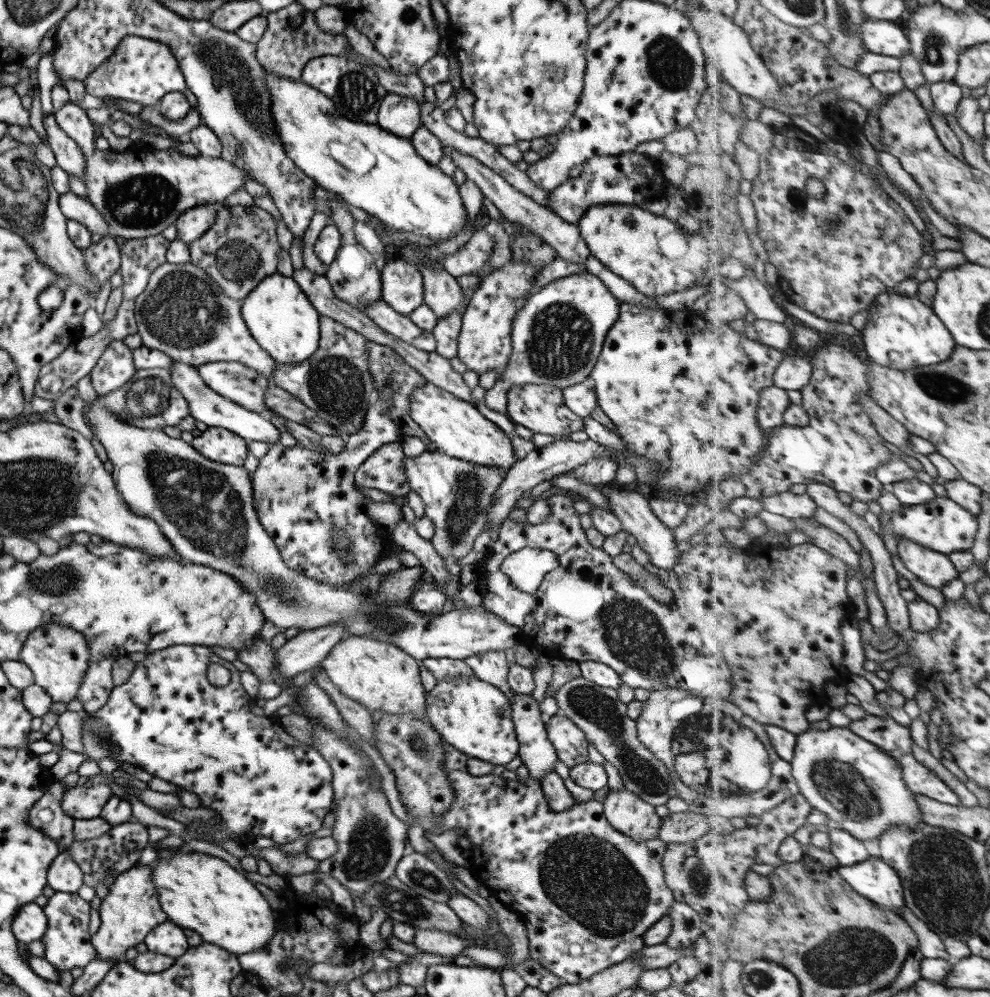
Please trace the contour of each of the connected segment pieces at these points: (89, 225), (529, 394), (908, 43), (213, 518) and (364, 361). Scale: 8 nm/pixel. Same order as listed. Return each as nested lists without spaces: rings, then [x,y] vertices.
[[[68,192],[59,196],[59,206],[66,219],[82,224],[92,234],[109,234],[108,224],[88,200]]]
[[[532,383],[514,385],[508,389],[507,413],[513,422],[526,426],[533,434],[567,438],[572,432],[584,430],[583,418],[564,404],[563,389],[560,387]]]
[[[868,19],[868,21],[864,21],[864,23],[862,23],[862,26],[857,26],[856,24],[856,27],[860,27],[860,32],[862,32],[862,35],[860,35],[860,38],[862,38],[864,42],[866,42],[866,46],[868,46],[868,50],[875,52],[876,54],[884,54],[884,56],[895,56],[896,58],[902,58],[904,57],[904,55],[908,55],[913,52],[912,40],[910,36],[908,36],[908,32],[904,32],[904,30],[902,30],[902,28],[898,26],[898,24],[896,24],[894,21],[885,21],[885,20],[880,20],[880,19]]]
[[[99,396],[92,403],[84,404],[84,415],[94,428],[94,436],[106,449],[107,457],[112,464],[112,477],[124,502],[136,516],[146,516],[158,524],[160,532],[168,538],[172,548],[178,552],[184,563],[200,563],[214,570],[220,570],[234,576],[246,592],[256,596],[256,606],[262,610],[266,620],[280,628],[298,628],[300,632],[322,628],[332,622],[346,624],[346,635],[366,636],[380,642],[394,644],[402,648],[414,660],[426,658],[464,658],[492,650],[513,652],[520,645],[516,640],[518,626],[512,626],[488,612],[484,604],[468,606],[462,610],[452,609],[440,615],[424,615],[414,609],[402,606],[384,607],[368,603],[366,590],[353,587],[330,585],[290,569],[272,538],[264,530],[253,504],[253,488],[249,474],[243,466],[234,466],[214,462],[204,458],[191,443],[181,438],[172,438],[162,429],[144,429],[128,424],[106,408]]]
[[[320,313],[319,346],[306,360],[292,365],[276,363],[270,384],[282,388],[300,399],[304,405],[316,411],[347,436],[356,433],[364,425],[368,407],[374,403],[378,392],[368,363],[367,339],[344,323]]]

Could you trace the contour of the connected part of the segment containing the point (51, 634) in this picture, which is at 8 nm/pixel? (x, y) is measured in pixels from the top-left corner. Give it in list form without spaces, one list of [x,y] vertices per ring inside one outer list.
[[[50,622],[28,634],[19,655],[20,660],[32,671],[34,684],[40,686],[53,702],[71,703],[74,701],[84,674],[88,671],[88,657],[90,657],[90,648],[82,632]]]

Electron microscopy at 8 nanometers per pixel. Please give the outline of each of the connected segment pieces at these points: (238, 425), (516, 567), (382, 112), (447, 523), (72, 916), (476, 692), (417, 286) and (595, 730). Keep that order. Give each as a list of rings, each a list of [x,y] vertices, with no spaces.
[[[174,361],[172,363],[172,370],[170,370],[172,382],[178,388],[178,392],[185,396],[188,400],[188,408],[190,408],[190,415],[196,420],[204,422],[208,427],[226,428],[238,434],[246,441],[260,440],[268,444],[279,442],[280,431],[270,422],[266,414],[258,414],[258,412],[250,412],[243,406],[232,402],[214,392],[200,377],[198,369],[192,365],[184,363],[184,361]]]
[[[524,547],[503,560],[501,574],[506,574],[518,590],[533,595],[546,574],[558,565],[558,557],[552,551]]]
[[[388,93],[378,107],[377,125],[400,138],[409,139],[423,124],[420,109],[416,100]]]
[[[436,446],[434,449],[426,449],[416,457],[404,457],[404,470],[411,490],[414,490],[425,504],[425,515],[434,523],[435,533],[430,540],[433,547],[442,558],[446,558],[447,564],[457,563],[460,558],[464,558],[472,550],[474,540],[484,532],[488,512],[490,512],[488,508],[492,506],[494,492],[504,482],[506,473],[503,473],[500,467],[454,458],[442,453]]]
[[[55,892],[52,897],[48,897],[48,901],[43,907],[43,911],[48,917],[48,930],[46,930],[46,934],[41,938],[46,950],[44,958],[56,967],[56,971],[58,971],[60,976],[65,969],[84,968],[88,963],[96,959],[94,946],[92,946],[92,936],[88,927],[90,926],[90,910],[92,910],[92,907],[90,907],[88,901],[82,899],[78,893],[69,892]]]
[[[458,676],[437,682],[435,688],[425,696],[425,717],[441,740],[469,758],[478,758],[494,764],[506,765],[519,754],[519,743],[512,721],[511,702],[496,686],[471,676]]]
[[[388,261],[381,271],[381,298],[396,312],[409,315],[424,300],[422,274],[408,261]]]
[[[579,677],[566,682],[554,696],[560,714],[581,728],[586,741],[594,745],[606,761],[614,765],[626,789],[655,807],[678,797],[678,790],[672,783],[668,767],[638,740],[636,722],[628,718],[627,705],[618,699],[616,690],[594,685],[589,680]]]

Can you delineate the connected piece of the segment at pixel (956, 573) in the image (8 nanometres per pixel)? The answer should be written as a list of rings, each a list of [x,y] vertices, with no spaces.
[[[906,536],[899,541],[899,554],[905,566],[927,585],[942,589],[960,578],[961,572],[951,555],[922,546]]]

